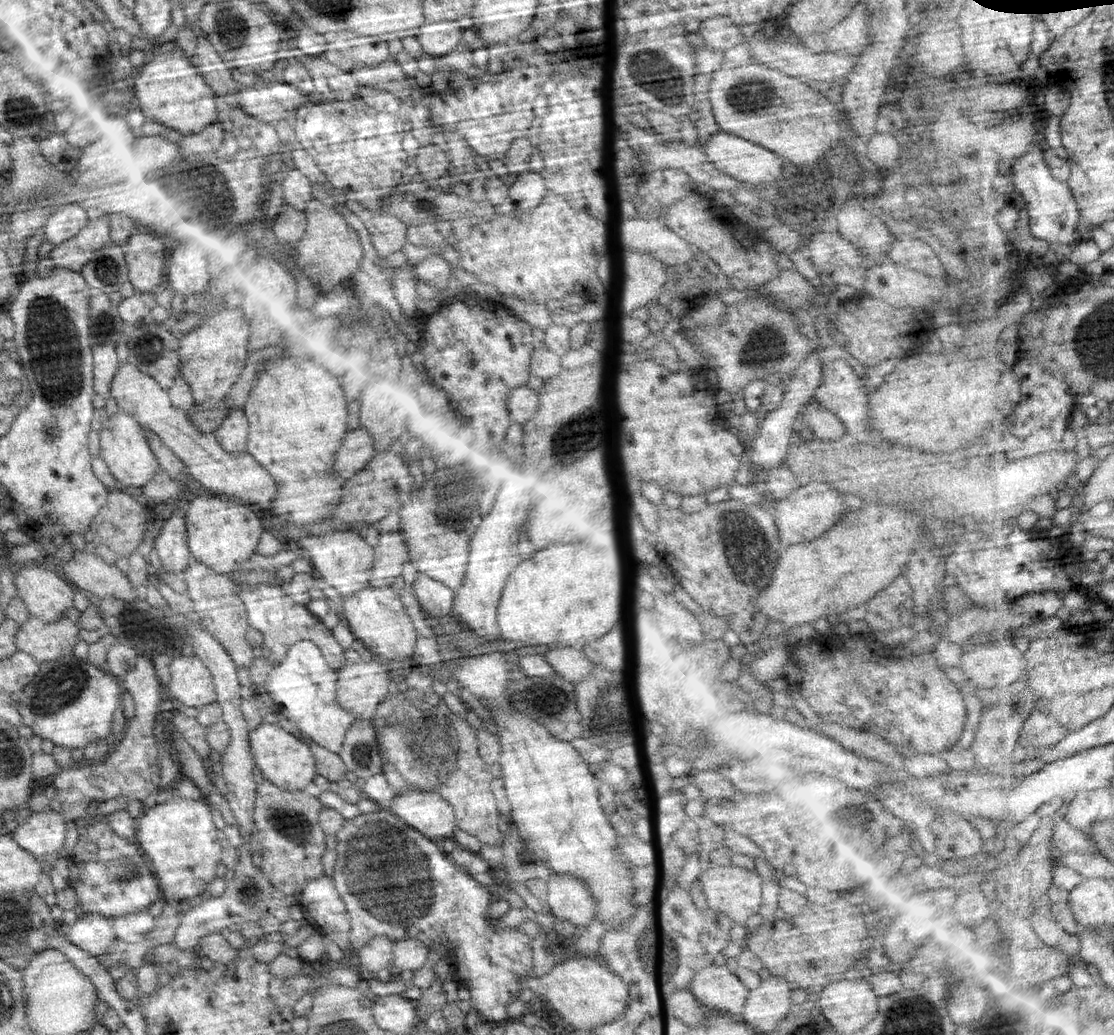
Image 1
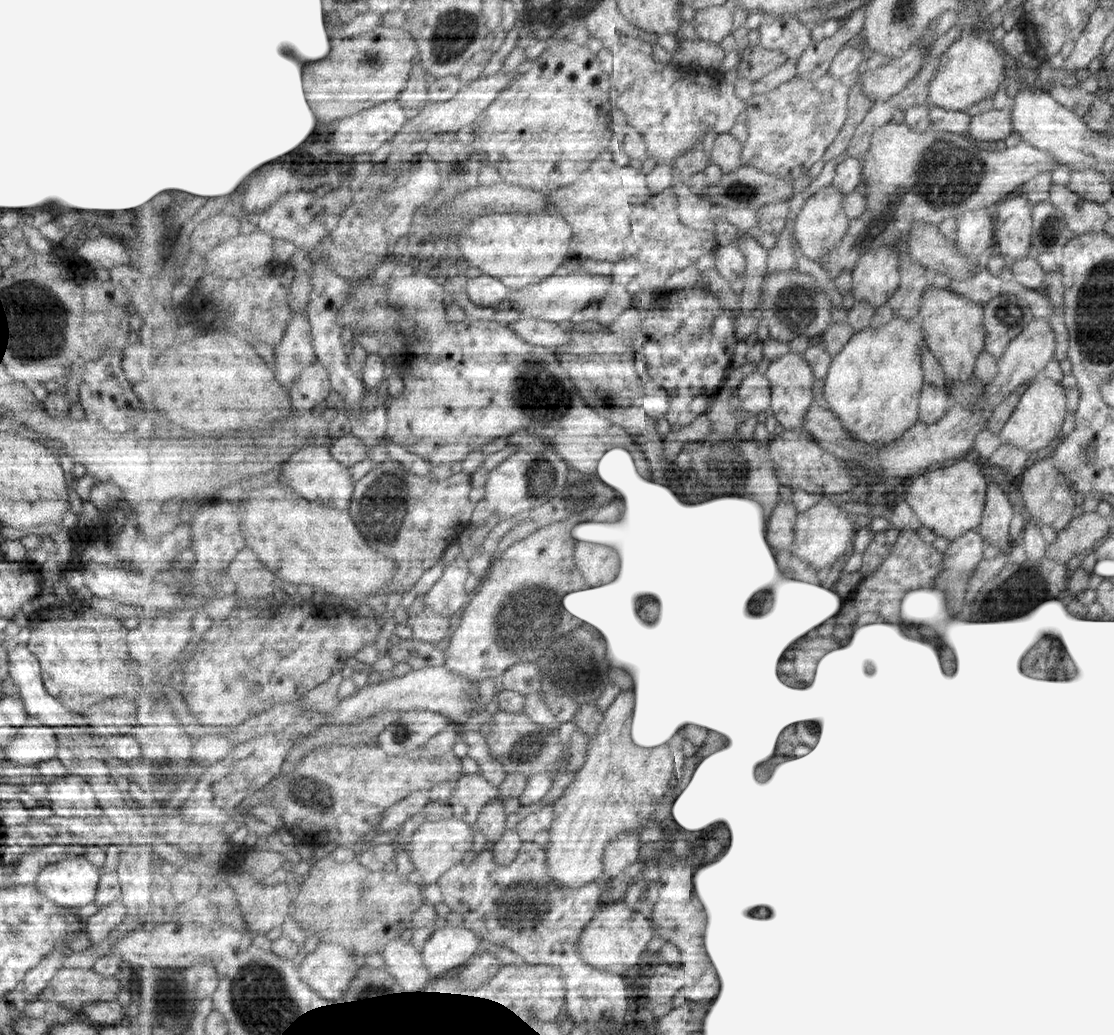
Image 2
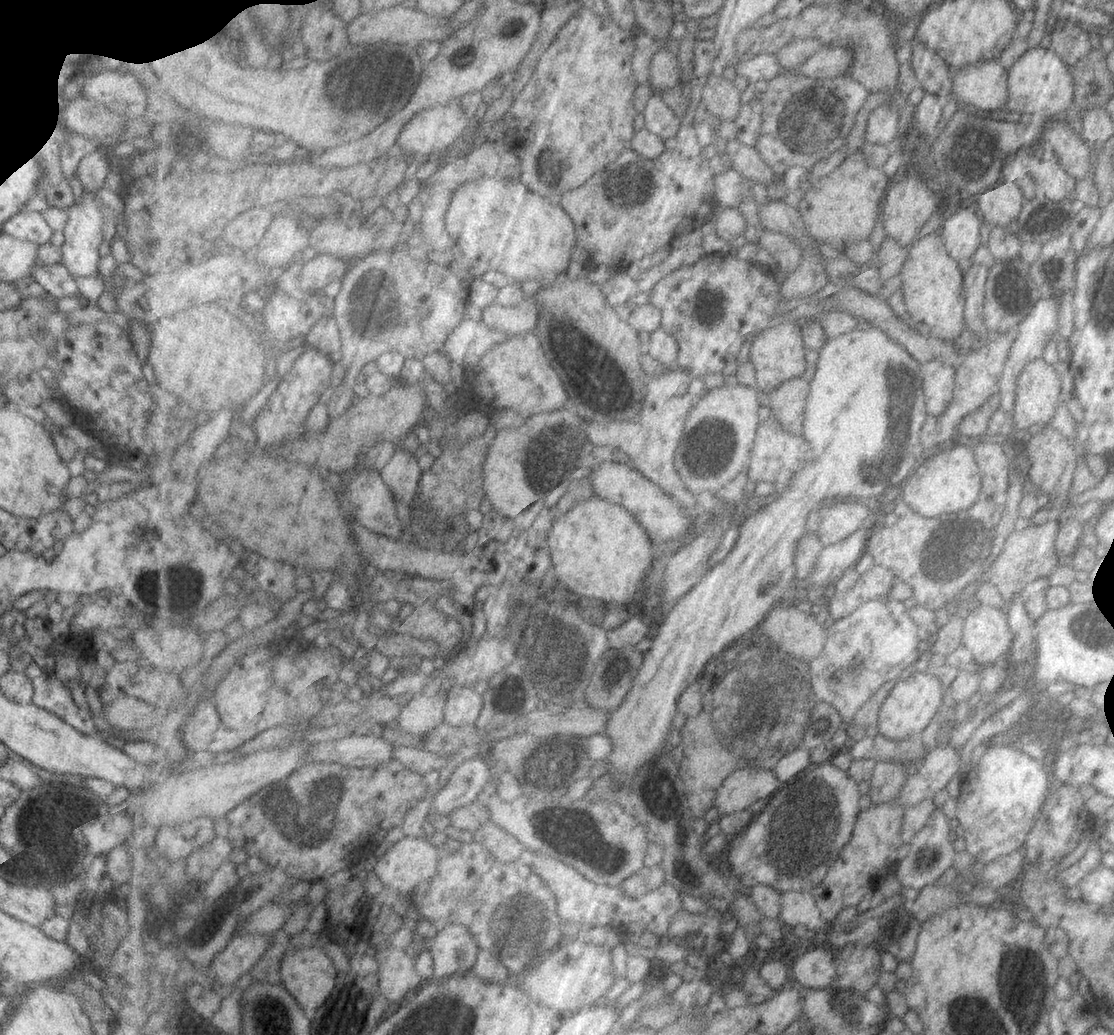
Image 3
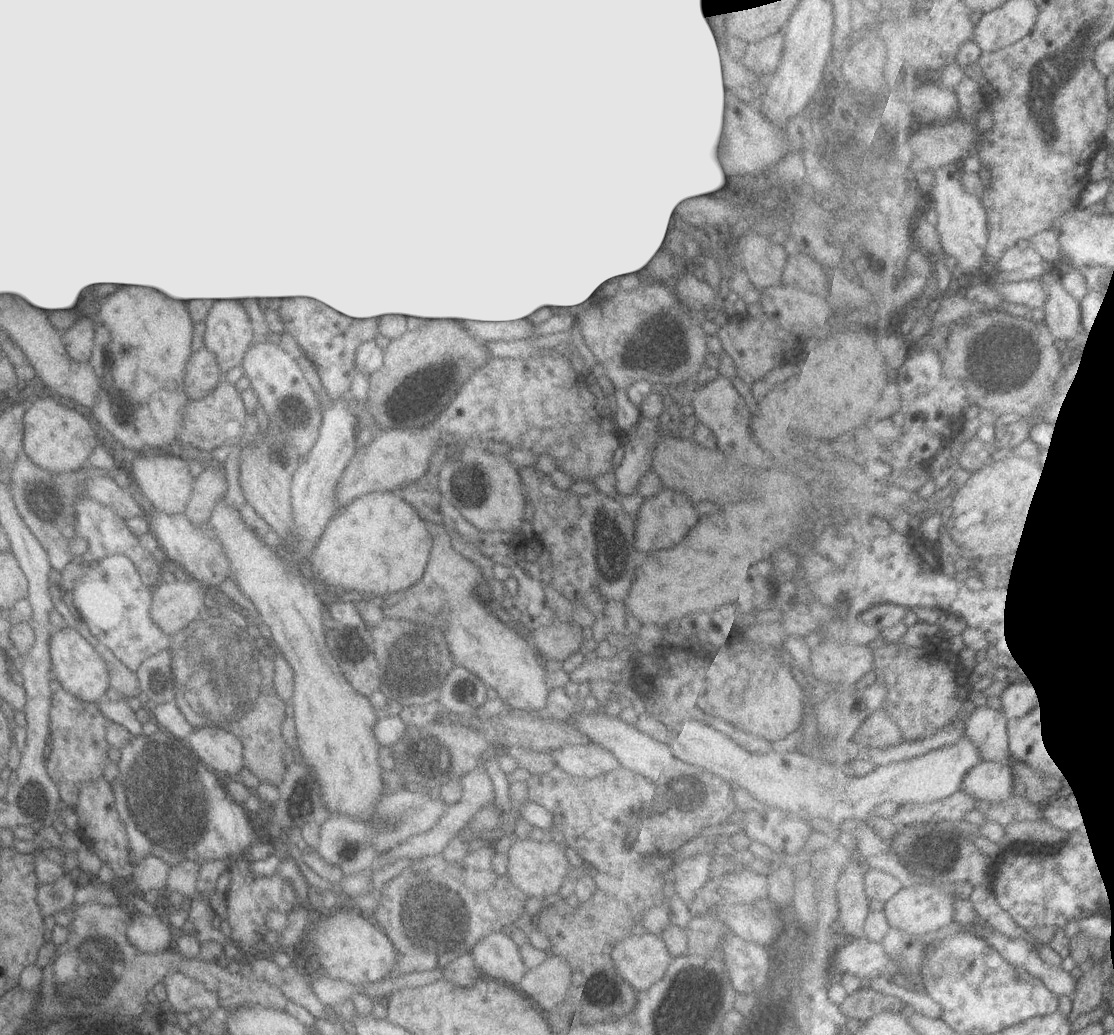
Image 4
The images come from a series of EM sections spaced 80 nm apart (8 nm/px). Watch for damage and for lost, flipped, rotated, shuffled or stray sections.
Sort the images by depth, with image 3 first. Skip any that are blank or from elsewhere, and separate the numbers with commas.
3, 4, 1, 2

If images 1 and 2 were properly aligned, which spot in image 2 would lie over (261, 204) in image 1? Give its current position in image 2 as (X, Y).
(887, 181)

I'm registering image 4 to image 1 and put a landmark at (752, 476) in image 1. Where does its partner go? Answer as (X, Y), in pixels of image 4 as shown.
(627, 473)

